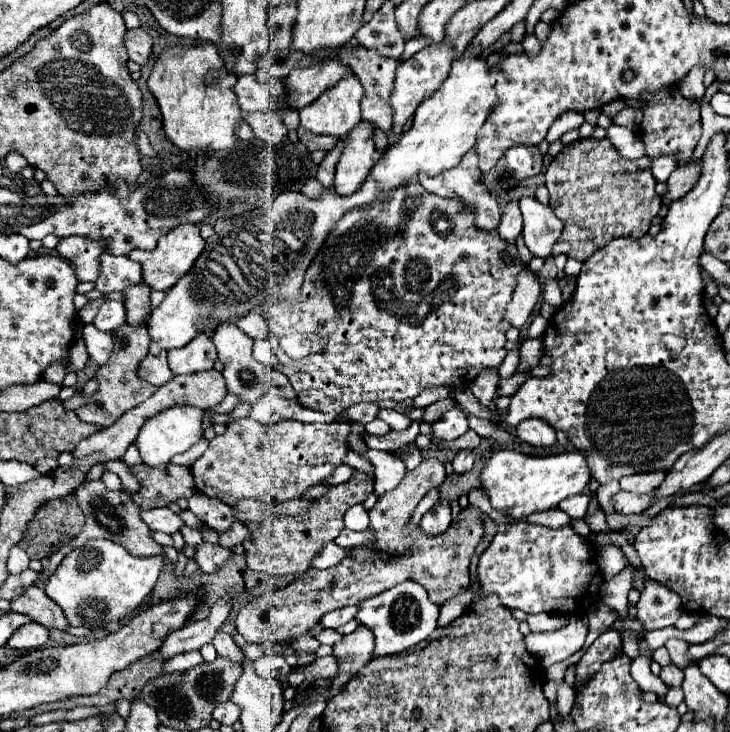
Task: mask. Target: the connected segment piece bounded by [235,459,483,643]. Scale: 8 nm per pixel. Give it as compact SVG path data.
M423 459L421 465L415 471L409 471L407 477L393 491L379 497L377 505L369 511L369 529L375 535L373 545L351 547L351 555L341 559L337 565L323 571L309 569L287 587L269 591L259 599L247 603L235 619L239 635L243 635L247 643L299 637L309 633L327 611L341 609L347 605L359 605L361 601L371 599L408 579L421 583L427 589L429 599L437 605L467 591L469 563L483 537L481 511L463 509L441 535L427 535L421 527L405 531L405 525L413 517L413 511L419 501L429 489L441 485L441 481L443 463L439 463L437 459Z

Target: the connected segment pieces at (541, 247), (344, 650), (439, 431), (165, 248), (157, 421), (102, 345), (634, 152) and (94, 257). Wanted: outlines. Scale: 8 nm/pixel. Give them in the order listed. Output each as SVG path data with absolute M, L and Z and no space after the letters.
M523 195L519 203L525 245L535 257L551 257L551 249L563 231L561 219L557 219L551 205L539 203L535 195Z
M357 627L355 633L345 635L333 645L333 657L337 659L341 673L359 673L371 661L371 649L375 647L373 633L367 627Z
M451 409L435 425L431 425L431 429L433 429L433 435L437 439L453 441L469 431L469 421L467 421L467 415L463 411Z
M185 225L185 227L177 227L177 229L169 231L167 235L163 235L153 251L143 251L143 249L131 251L129 259L141 263L143 281L151 289L167 291L195 265L195 261L197 261L197 257L201 255L203 249L205 249L205 241L199 235L199 227L197 225Z
M175 405L161 411L159 415L153 415L151 425L143 425L135 439L135 447L139 449L143 463L147 463L149 467L167 465L173 455L187 451L203 437L201 423L203 423L203 411L191 405Z
M85 325L85 329L83 329L83 341L85 341L87 353L99 365L107 363L107 359L109 359L109 349L113 347L111 339L113 337L109 333L97 331L93 325Z
M611 125L607 129L607 139L615 145L615 149L627 157L627 159L639 159L645 155L645 147L643 141L637 133L633 133L627 127L619 127L619 125Z
M67 237L61 239L55 247L59 255L75 267L79 281L95 281L99 255L105 251L105 243L91 241L85 237Z

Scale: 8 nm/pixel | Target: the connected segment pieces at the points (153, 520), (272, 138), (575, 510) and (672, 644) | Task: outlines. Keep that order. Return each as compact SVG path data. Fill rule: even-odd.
M153 507L153 509L141 509L141 519L151 531L163 531L163 533L175 533L179 527L183 527L183 521L173 513L169 507Z
M255 111L243 113L243 121L253 129L253 135L265 143L281 143L287 137L287 127L275 111Z
M579 493L579 495L563 499L559 503L559 509L565 511L571 519L583 519L587 513L587 505L589 505L589 497L585 493Z
M669 639L669 641L667 641L667 649L669 649L669 655L671 655L671 661L673 661L679 669L685 669L687 665L693 663L693 661L687 657L687 649L689 649L689 643L687 643L687 641Z

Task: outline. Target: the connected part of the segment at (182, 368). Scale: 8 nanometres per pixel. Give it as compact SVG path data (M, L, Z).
M197 335L197 339L189 341L185 347L169 351L167 359L173 375L197 373L213 369L213 363L217 359L217 349L207 335Z

